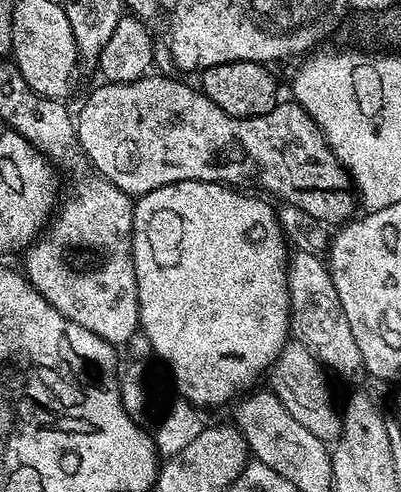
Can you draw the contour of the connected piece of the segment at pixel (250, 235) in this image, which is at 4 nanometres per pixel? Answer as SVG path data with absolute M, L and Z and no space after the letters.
M181 181L160 187L151 193L143 193L134 201L134 230L130 236L130 248L134 255L136 287L138 288L138 323L149 348L166 360L178 397L195 407L202 405L226 405L234 393L249 390L258 376L265 374L288 344L291 336L289 279L287 277L288 241L279 225L275 206L258 197L245 197L237 188L217 181Z

